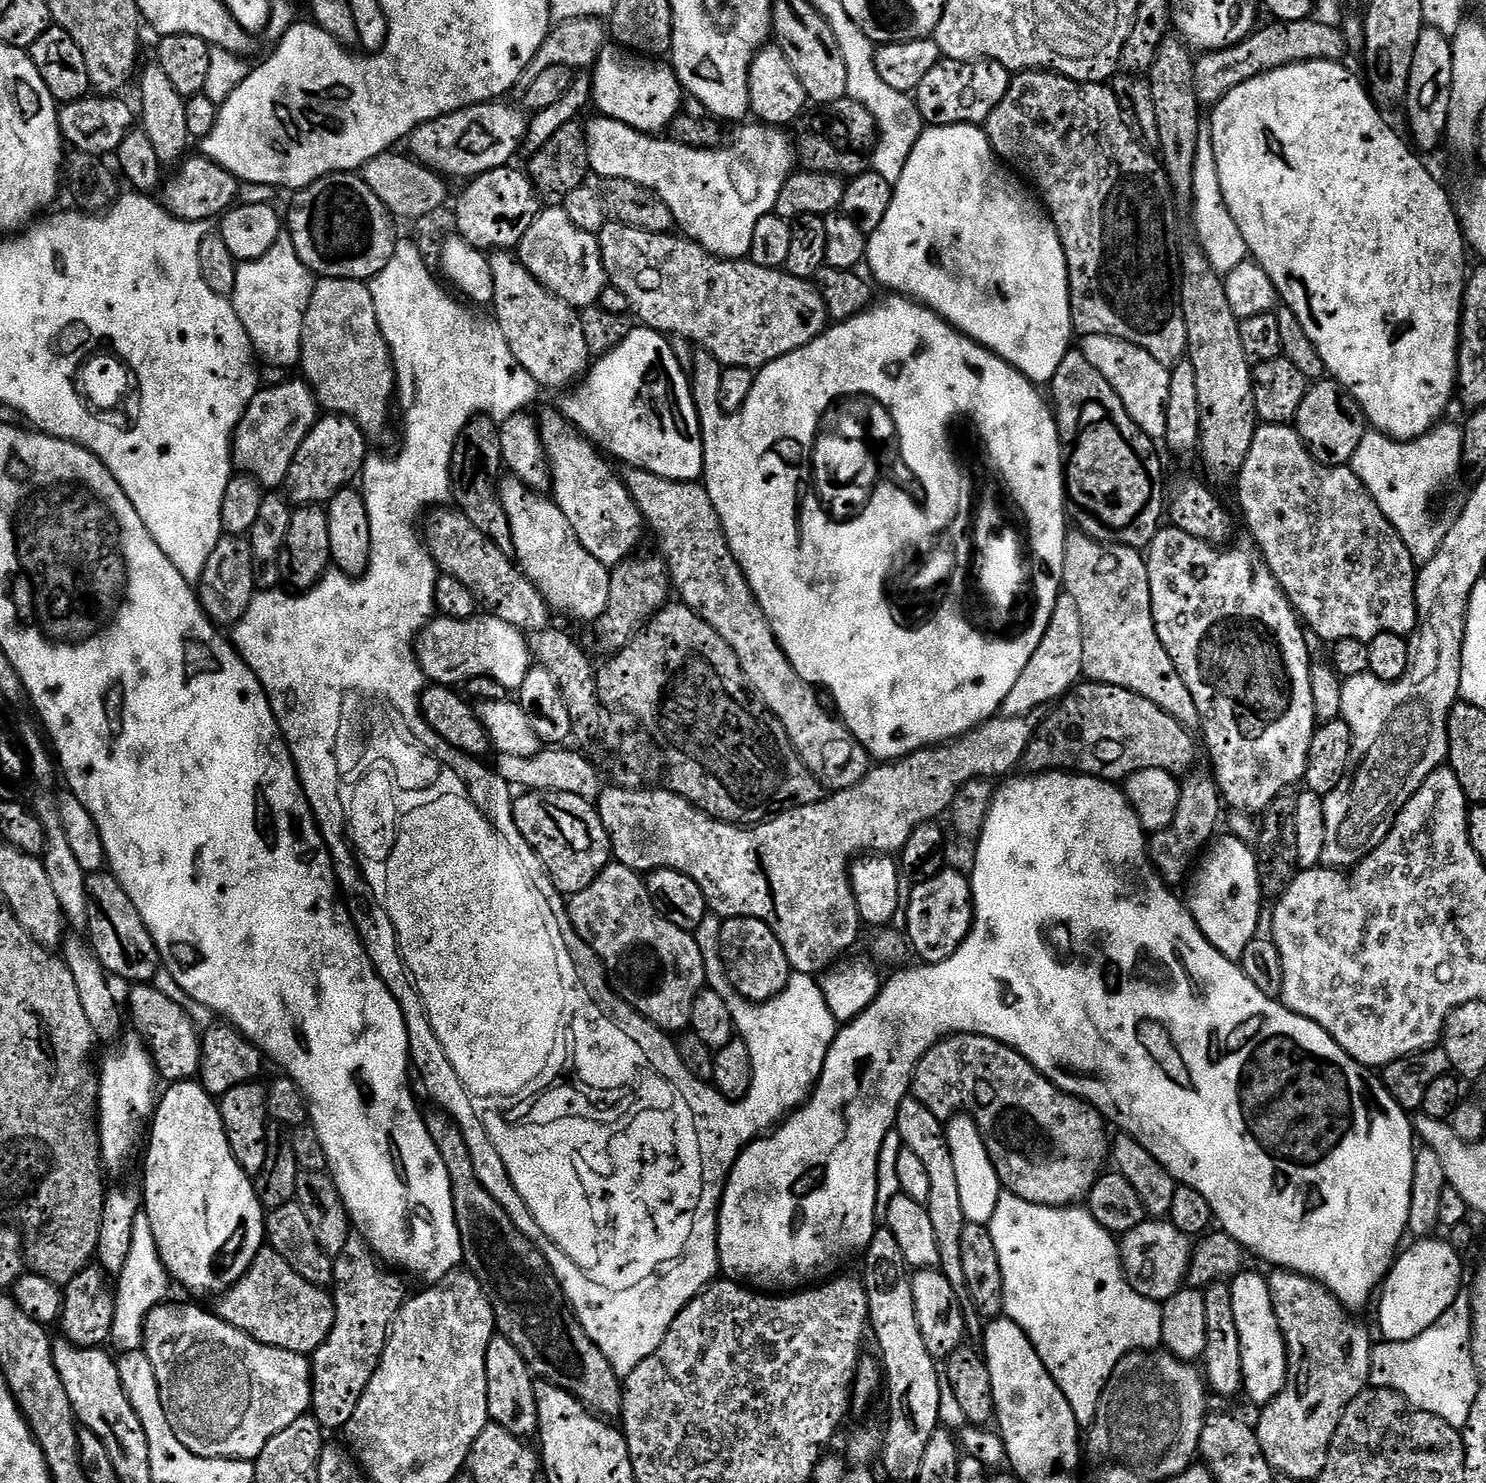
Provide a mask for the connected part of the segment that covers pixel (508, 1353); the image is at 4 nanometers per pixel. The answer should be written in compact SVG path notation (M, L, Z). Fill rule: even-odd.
M499 1334L492 1337L486 1356L486 1374L488 1375L488 1415L491 1423L499 1424L511 1436L535 1437L540 1426L536 1380L522 1354L514 1346L514 1342Z

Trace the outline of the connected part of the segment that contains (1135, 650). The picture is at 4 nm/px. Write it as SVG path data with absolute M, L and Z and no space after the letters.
M1076 530L1069 531L1068 540L1064 544L1065 570L1062 588L1078 602L1078 614L1082 618L1083 675L1097 684L1113 684L1130 690L1154 702L1159 708L1166 710L1166 714L1185 726L1199 725L1198 706L1194 706L1194 698L1190 690L1186 690L1186 682L1182 682L1182 674L1178 674L1170 654L1166 654L1166 646L1162 646L1158 630L1154 626L1147 559L1137 549L1128 548L1125 544L1109 544L1099 544Z

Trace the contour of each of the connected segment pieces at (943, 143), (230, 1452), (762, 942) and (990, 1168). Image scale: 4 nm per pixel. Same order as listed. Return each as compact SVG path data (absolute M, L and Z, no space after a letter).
M951 124L941 128L925 127L914 150L910 150L910 159L906 162L906 170L902 170L902 178L892 189L890 210L886 210L886 218L882 218L882 226L878 226L878 230L874 230L867 237L867 266L876 275L878 283L893 288L896 291L893 293L903 294L923 304L925 308L931 308L953 328L957 328L959 332L964 333L977 344L981 344L988 351L995 352L1013 368L1017 368L1033 384L1047 385L1054 378L1054 374L1061 371L1063 364L1060 363L1063 362L1064 355L1072 344L1074 329L1072 303L1068 289L1068 267L1060 235L1048 214L1048 209L1033 195L1029 185L1015 171L1005 167L997 156L991 142L988 141L988 133L983 127L975 124Z
M184 1304L181 1308L163 1311L163 1316L156 1331L156 1339L147 1347L147 1354L152 1360L159 1381L162 1383L163 1393L166 1395L166 1411L170 1417L173 1433L182 1446L191 1450L195 1455L207 1460L251 1460L256 1456L263 1457L269 1451L269 1444L273 1439L289 1431L291 1425L303 1417L313 1407L314 1399L314 1368L307 1355L271 1348L250 1338L242 1330L230 1326L215 1311L207 1312L204 1308L195 1308L192 1304Z
M733 916L725 919L721 926L721 956L728 971L728 980L748 1000L763 1002L773 1000L788 985L789 976L793 975L782 950L782 942L766 926L764 920L749 916Z
M957 1114L947 1121L946 1135L950 1146L950 1158L954 1158L954 1175L958 1178L958 1195L962 1202L962 1214L969 1224L989 1224L994 1218L998 1198L1002 1191L1000 1176L988 1153L988 1142L974 1117Z

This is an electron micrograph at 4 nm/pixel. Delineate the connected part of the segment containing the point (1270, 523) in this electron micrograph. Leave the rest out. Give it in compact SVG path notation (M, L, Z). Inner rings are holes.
M1261 423L1256 429L1250 450L1246 454L1246 462L1239 468L1238 475L1234 480L1235 487L1242 484L1304 484L1304 496L1244 496L1244 503L1239 505L1239 511L1244 514L1244 520L1248 523L1248 528L1252 531L1252 536L1256 539L1255 547L1259 555L1267 564L1274 578L1280 584L1280 589L1284 591L1288 601L1296 610L1296 615L1309 629L1313 628L1322 639L1327 642L1354 638L1355 640L1369 641L1378 634L1389 632L1398 636L1407 637L1416 631L1418 621L1416 618L1416 578L1418 575L1417 561L1412 559L1410 550L1402 542L1402 538L1396 533L1396 527L1382 514L1378 502L1366 490L1362 481L1353 474L1351 467L1341 466L1331 468L1328 464L1319 464L1313 458L1312 453L1304 445L1304 439L1295 427L1287 424L1265 424Z

